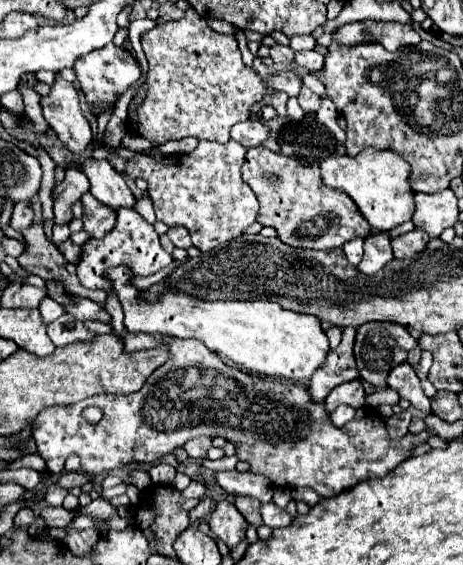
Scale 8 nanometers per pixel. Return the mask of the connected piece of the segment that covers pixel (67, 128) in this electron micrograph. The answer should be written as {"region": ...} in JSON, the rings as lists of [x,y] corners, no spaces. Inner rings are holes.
{"region":[[[56,74],[52,90],[50,85],[44,83],[36,84],[34,90],[42,96],[40,104],[44,118],[50,124],[50,128],[56,130],[58,140],[64,142],[68,150],[82,154],[92,140],[92,132],[88,120],[80,112],[78,94],[72,82],[66,82]]]}

